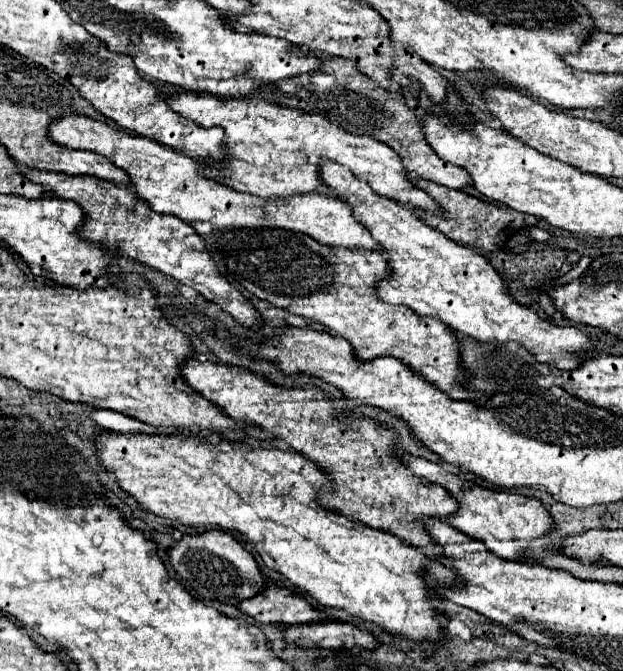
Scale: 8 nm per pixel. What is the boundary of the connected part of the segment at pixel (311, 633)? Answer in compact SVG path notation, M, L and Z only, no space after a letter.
M321 621L321 623L285 627L285 641L297 643L299 647L323 647L323 649L353 649L353 647L377 649L379 647L379 639L371 631L355 627L351 623L339 623L339 621Z

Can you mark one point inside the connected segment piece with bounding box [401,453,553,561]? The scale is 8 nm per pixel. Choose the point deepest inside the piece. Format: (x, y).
(506, 523)

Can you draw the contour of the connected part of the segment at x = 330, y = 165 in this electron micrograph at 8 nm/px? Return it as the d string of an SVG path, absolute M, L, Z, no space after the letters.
M309 157L309 161L319 167L323 185L351 207L355 219L387 253L391 277L381 279L375 287L381 301L389 305L407 305L421 317L439 317L455 333L461 333L461 337L499 343L517 341L539 361L557 365L557 369L575 369L581 363L581 355L591 349L589 337L577 327L551 325L549 321L539 319L531 307L515 303L507 295L505 281L483 255L475 253L475 249L457 245L441 231L427 227L409 207L377 195L343 165L321 157Z

